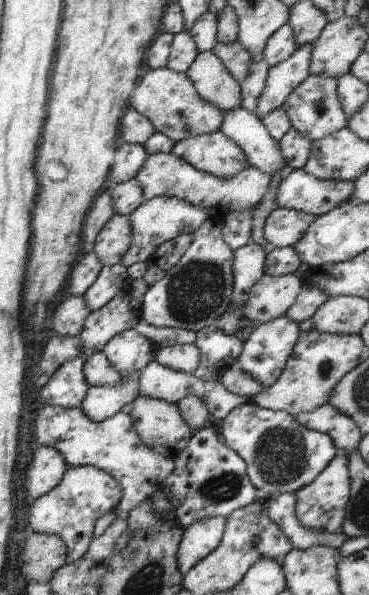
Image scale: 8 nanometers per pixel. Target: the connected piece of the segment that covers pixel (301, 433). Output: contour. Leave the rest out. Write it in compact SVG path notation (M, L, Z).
M253 401L236 406L221 424L225 444L246 464L247 476L263 498L301 490L335 458L337 451L327 434L308 429L285 411L263 408Z

